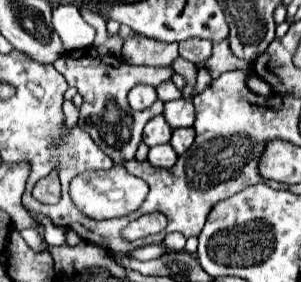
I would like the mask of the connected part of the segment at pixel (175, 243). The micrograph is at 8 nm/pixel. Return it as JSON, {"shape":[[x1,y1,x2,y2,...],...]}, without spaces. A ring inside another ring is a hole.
{"shape":[[168,233,166,239,162,241,162,245,164,245,168,251,184,251,186,237,180,235,180,233]]}

